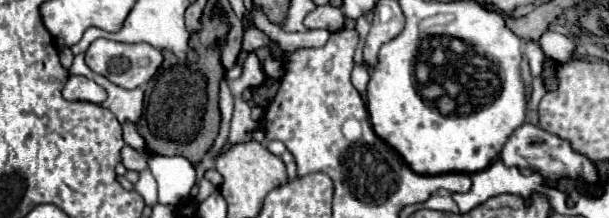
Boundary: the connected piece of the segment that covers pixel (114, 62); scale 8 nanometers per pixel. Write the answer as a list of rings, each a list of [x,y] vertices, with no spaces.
[[[96,39],[90,49],[86,51],[86,63],[94,73],[104,75],[112,83],[124,87],[124,89],[136,89],[146,85],[162,65],[162,53],[154,47],[148,47],[146,43],[118,43],[110,39]]]

